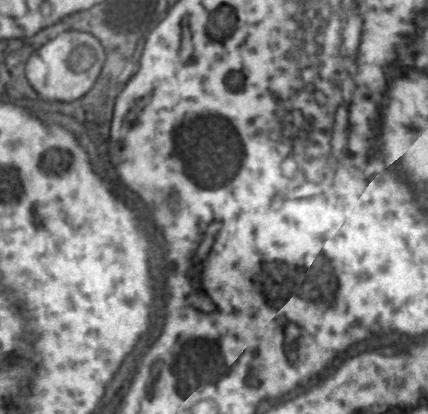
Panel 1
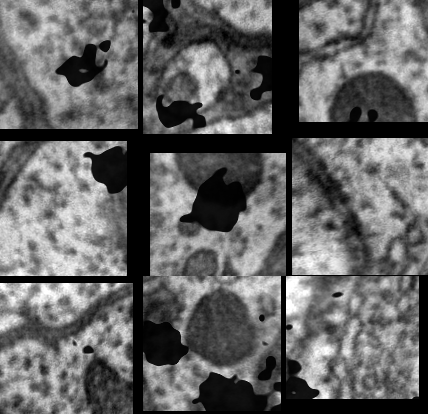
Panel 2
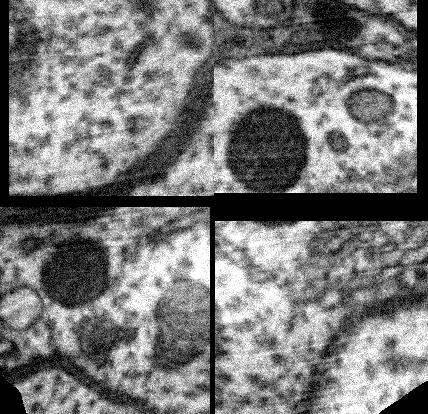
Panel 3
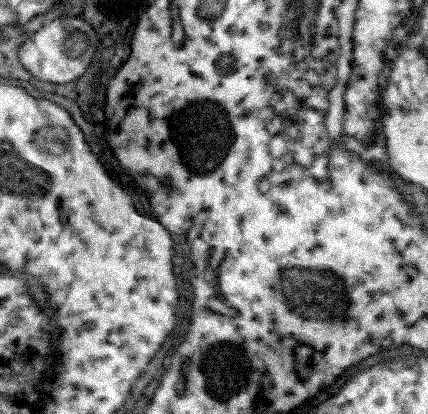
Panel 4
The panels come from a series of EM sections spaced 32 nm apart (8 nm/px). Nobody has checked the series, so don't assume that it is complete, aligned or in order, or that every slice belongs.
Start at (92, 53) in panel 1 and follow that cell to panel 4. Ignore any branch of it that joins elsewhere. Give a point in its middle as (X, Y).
(60, 54)

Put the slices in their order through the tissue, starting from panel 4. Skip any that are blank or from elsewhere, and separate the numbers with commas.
4, 1, 3, 2

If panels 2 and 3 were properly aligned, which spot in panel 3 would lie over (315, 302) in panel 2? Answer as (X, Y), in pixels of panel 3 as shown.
(406, 300)

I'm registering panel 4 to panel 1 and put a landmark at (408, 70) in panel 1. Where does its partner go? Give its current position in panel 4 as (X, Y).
(403, 50)

